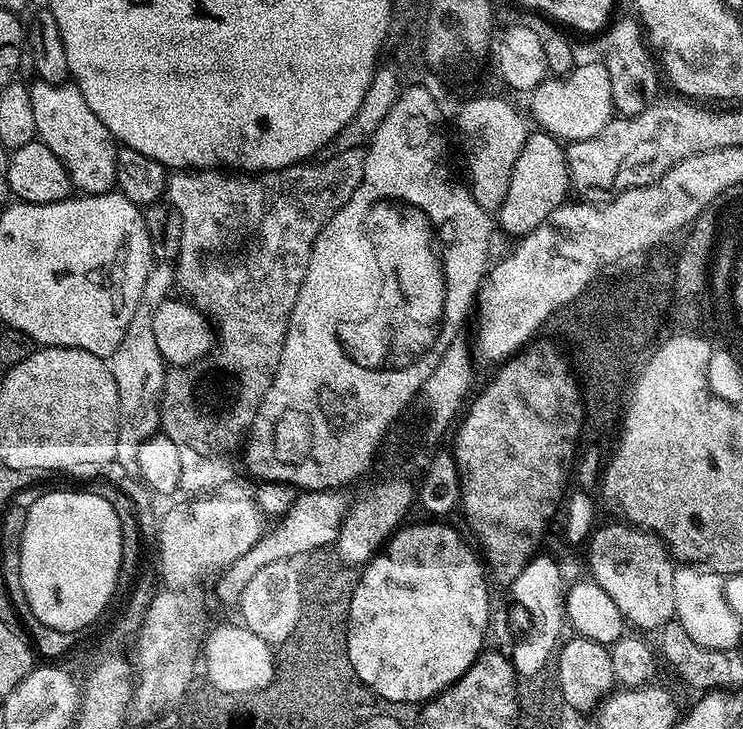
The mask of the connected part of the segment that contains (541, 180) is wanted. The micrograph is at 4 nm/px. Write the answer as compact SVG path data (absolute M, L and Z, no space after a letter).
M529 131L526 146L522 146L518 162L514 162L514 174L510 174L510 190L506 190L506 198L498 209L499 231L501 228L515 238L529 236L569 199L568 192L570 193L570 181L565 145L546 131Z

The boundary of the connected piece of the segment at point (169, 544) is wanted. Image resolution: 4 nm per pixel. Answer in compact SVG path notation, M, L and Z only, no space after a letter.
M218 494L216 498L210 498L211 496L202 496L199 498L194 498L192 502L184 502L182 504L178 504L172 507L164 516L163 520L159 521L157 530L156 530L156 543L158 542L158 568L160 570L160 574L163 580L167 583L165 584L170 588L186 588L186 585L196 581L198 578L216 570L215 572L226 569L227 566L231 565L236 559L240 558L242 554L246 554L254 544L256 544L257 540L261 538L263 535L266 523L264 524L264 514L260 511L260 508L257 507L255 501L251 498L240 498L238 496L220 496L224 494Z

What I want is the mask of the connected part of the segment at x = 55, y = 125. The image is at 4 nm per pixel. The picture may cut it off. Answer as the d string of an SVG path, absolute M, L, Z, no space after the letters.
M42 79L34 82L29 85L29 92L39 139L66 166L75 189L87 195L111 191L116 182L118 146L105 124L90 109L74 84L52 84Z

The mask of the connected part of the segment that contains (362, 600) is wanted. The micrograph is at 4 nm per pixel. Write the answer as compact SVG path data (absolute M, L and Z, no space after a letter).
M407 524L397 528L376 555L363 565L361 572L364 573L361 574L356 589L351 589L348 596L350 608L347 621L347 645L350 666L353 667L354 674L373 692L375 697L384 702L389 700L392 704L420 706L451 686L476 661L476 657L485 647L484 635L488 632L488 584L490 585L490 580L486 575L485 565L482 563L477 549L471 543L468 545L450 525Z

